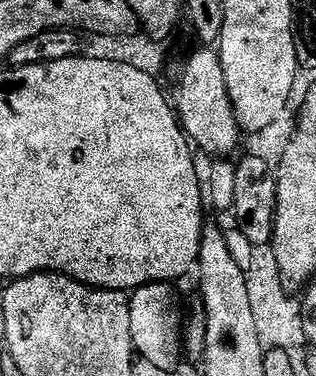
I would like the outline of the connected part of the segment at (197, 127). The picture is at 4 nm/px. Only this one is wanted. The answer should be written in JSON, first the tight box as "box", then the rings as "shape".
{"box":[170,48,242,156],"shape":[[[212,48],[198,50],[200,51],[194,53],[185,62],[183,70],[177,74],[172,90],[170,88],[170,98],[181,122],[181,129],[191,143],[208,154],[214,154],[210,156],[228,156],[228,153],[237,146],[239,138],[242,138],[242,131],[233,114],[233,106],[230,104],[229,90],[226,88],[226,78],[222,73],[219,53]]]}

